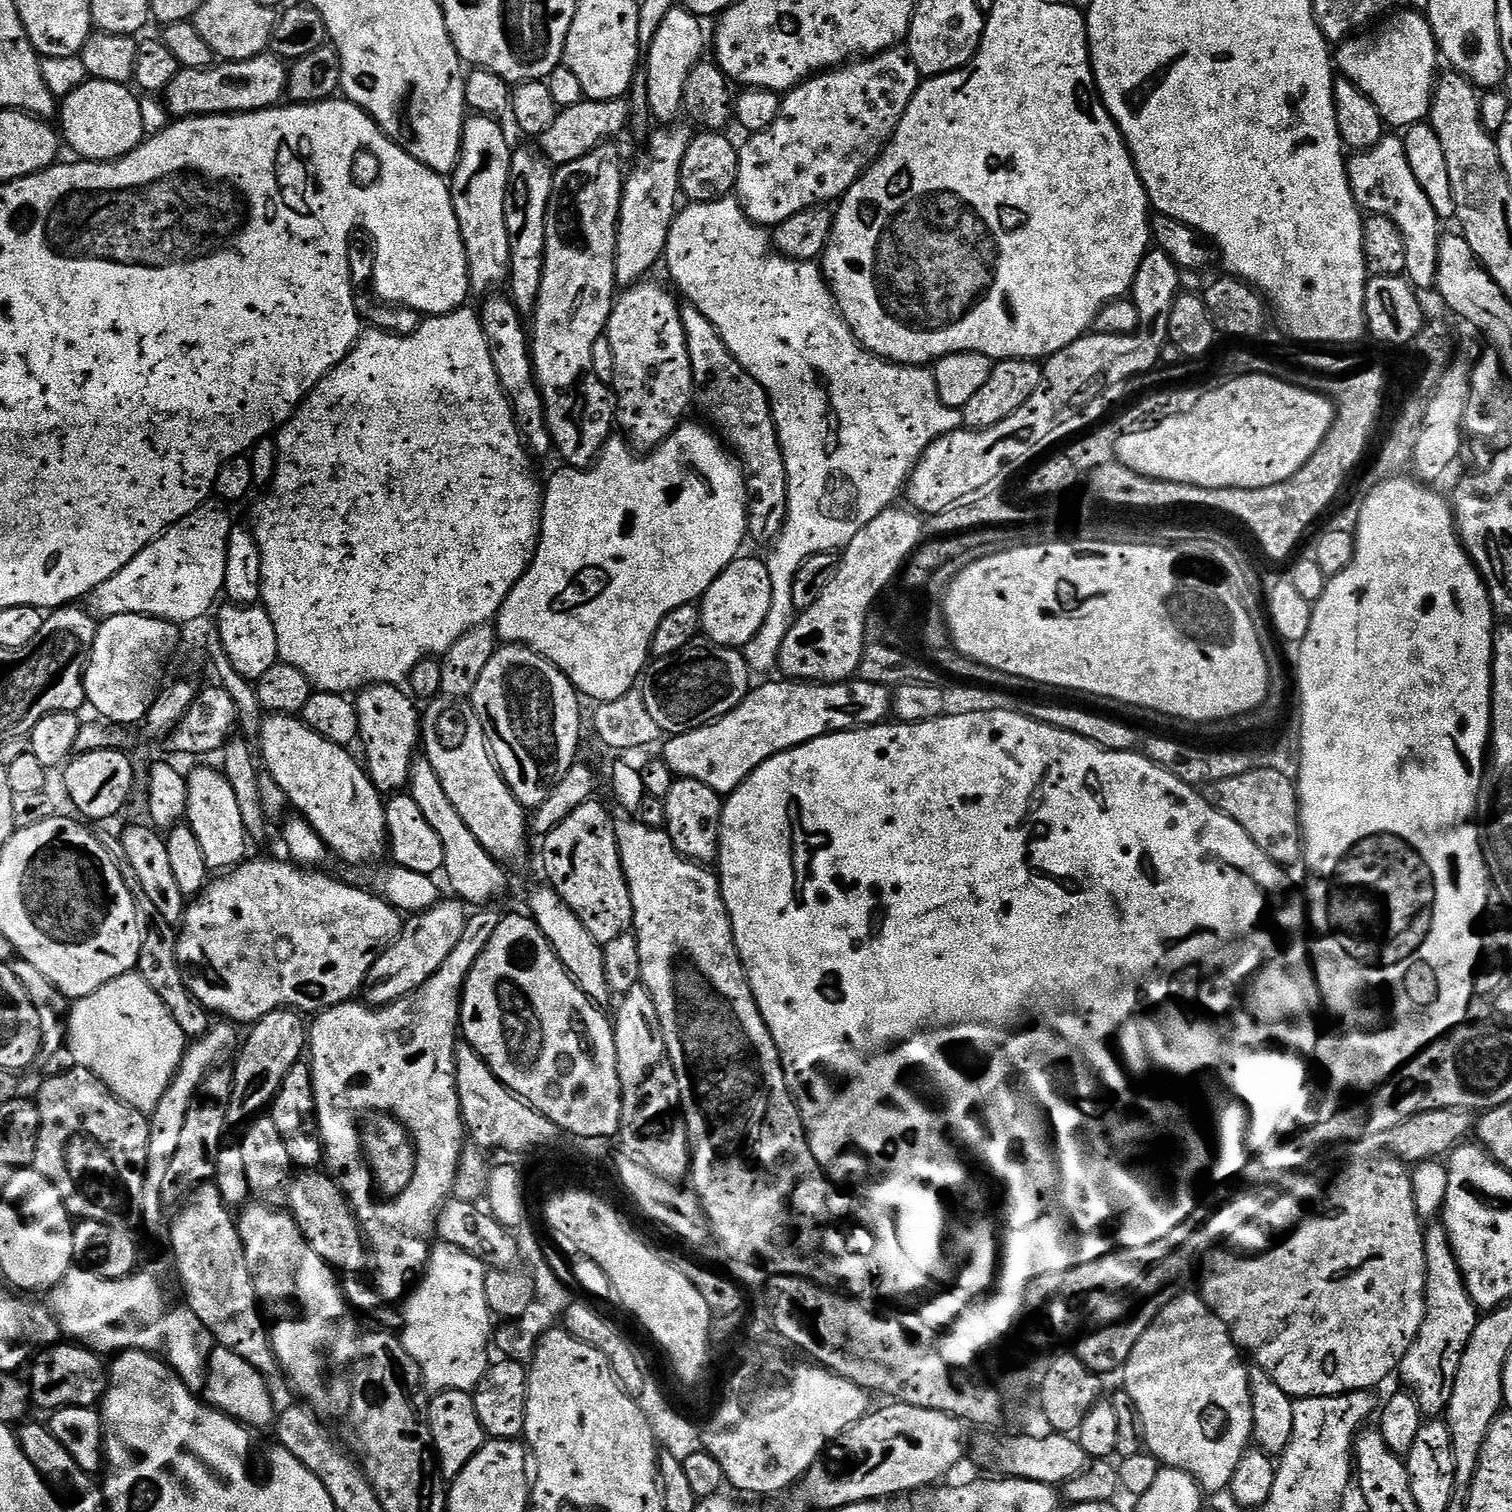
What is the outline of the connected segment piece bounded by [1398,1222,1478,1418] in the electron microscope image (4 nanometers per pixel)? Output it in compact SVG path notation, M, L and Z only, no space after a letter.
M1432 1222L1424 1230L1424 1257L1426 1258L1426 1274L1424 1275L1424 1321L1398 1369L1398 1376L1404 1379L1403 1387L1416 1399L1421 1413L1428 1418L1440 1418L1447 1413L1450 1394L1454 1390L1454 1378L1458 1378L1458 1362L1462 1362L1462 1354L1466 1350L1466 1342L1470 1342L1470 1334L1474 1334L1474 1326L1478 1319L1478 1309L1470 1298L1464 1285L1464 1275L1456 1261L1452 1243L1443 1223Z

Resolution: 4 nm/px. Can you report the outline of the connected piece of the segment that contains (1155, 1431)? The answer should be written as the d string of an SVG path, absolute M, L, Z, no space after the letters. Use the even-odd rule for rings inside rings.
M1181 1291L1179 1296L1172 1299L1158 1314L1158 1318L1154 1318L1154 1322L1148 1327L1146 1334L1142 1334L1142 1338L1138 1338L1138 1346L1134 1346L1134 1350L1130 1350L1130 1358L1122 1369L1122 1377L1124 1376L1122 1388L1123 1391L1130 1394L1130 1398L1134 1398L1136 1413L1139 1414L1140 1424L1144 1428L1144 1443L1147 1451L1151 1452L1160 1461L1161 1465L1187 1472L1205 1493L1215 1494L1227 1489L1228 1483L1234 1478L1234 1470L1238 1470L1238 1464L1242 1462L1244 1453L1249 1451L1250 1445L1253 1443L1250 1386L1248 1385L1249 1365L1240 1361L1242 1353L1233 1344L1232 1335L1230 1335L1227 1328L1217 1323L1204 1299L1195 1291L1188 1291Z

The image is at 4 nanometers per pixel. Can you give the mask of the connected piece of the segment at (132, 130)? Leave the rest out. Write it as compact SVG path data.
M89 78L82 86L78 86L78 90L63 97L59 105L58 128L62 133L63 143L67 147L69 144L77 152L80 160L101 162L121 160L146 139L139 106L137 93L128 84L115 84Z

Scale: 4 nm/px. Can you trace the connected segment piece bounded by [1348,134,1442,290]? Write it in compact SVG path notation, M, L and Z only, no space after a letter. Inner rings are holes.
M1385 134L1373 148L1355 153L1348 160L1350 190L1356 199L1356 205L1365 213L1374 216L1389 216L1402 230L1406 242L1406 270L1404 276L1417 290L1435 289L1438 274L1438 246L1442 235L1440 215L1430 206L1430 198L1418 186L1410 162L1406 162L1406 146L1396 134Z

